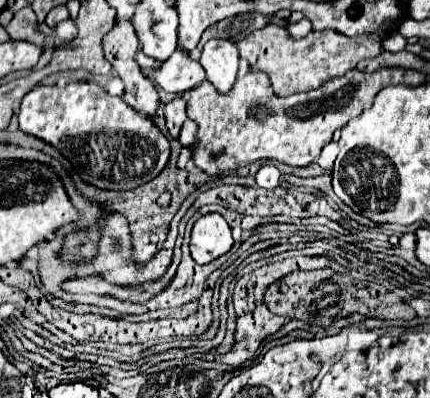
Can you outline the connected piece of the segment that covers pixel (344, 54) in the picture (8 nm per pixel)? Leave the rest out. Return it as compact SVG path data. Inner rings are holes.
M271 23L265 29L259 29L237 43L241 59L245 59L251 69L259 69L269 75L275 95L287 97L301 91L311 91L321 87L325 81L333 77L345 75L349 69L353 69L361 59L377 57L383 49L381 43L389 35L389 29L381 29L381 33L373 35L361 35L361 37L343 37L341 33L333 29L323 31L311 31L303 39L295 39L287 33L287 29Z

